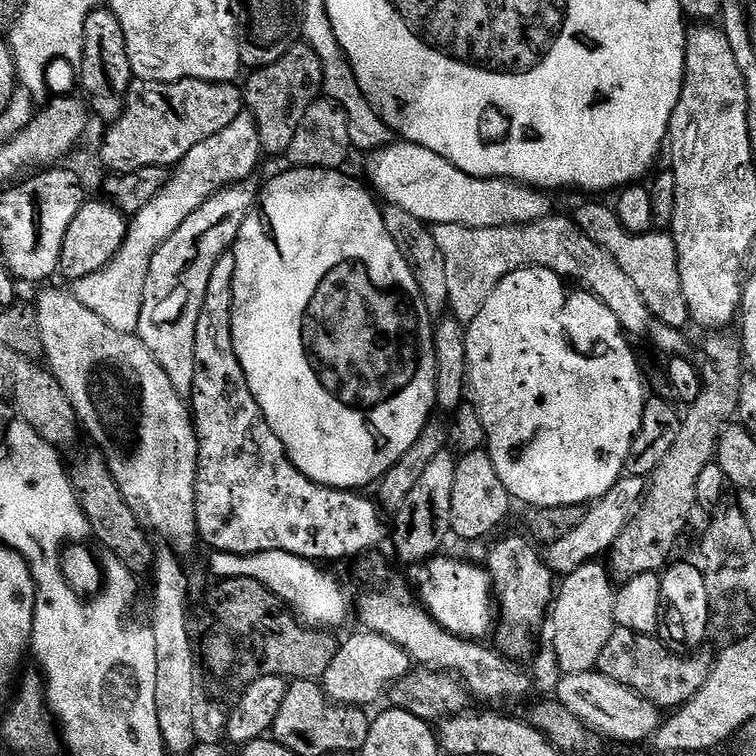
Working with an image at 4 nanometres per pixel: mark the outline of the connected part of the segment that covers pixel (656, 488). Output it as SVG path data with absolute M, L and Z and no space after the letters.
M716 330L705 335L708 337L704 340L704 356L708 365L702 368L698 398L687 409L688 416L686 412L681 419L678 438L674 438L670 454L666 454L653 470L639 508L607 553L607 567L617 581L623 582L647 572L659 573L667 568L673 559L672 551L694 513L698 478L706 465L713 463L720 429L737 415L740 380L746 373L740 337L735 331L728 331Z

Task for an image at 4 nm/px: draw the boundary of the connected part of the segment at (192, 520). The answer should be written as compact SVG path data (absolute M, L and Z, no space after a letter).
M45 287L43 289L45 292L34 301L34 307L38 318L38 326L40 327L42 356L43 359L48 359L46 364L52 377L59 382L62 390L66 390L66 398L70 398L70 402L76 411L77 421L82 425L83 431L85 428L92 435L93 442L97 444L93 445L108 464L114 482L118 482L118 490L122 490L122 498L126 498L126 506L130 506L130 510L134 510L134 514L149 533L155 534L157 532L164 539L163 543L171 548L173 552L185 554L184 552L190 551L195 544L198 544L196 530L196 471L198 470L198 458L200 457L200 443L196 437L196 425L185 397L180 396L178 390L174 390L174 382L170 382L166 370L162 370L162 366L158 366L158 358L154 358L154 354L150 354L150 350L146 350L146 346L141 342L139 335L130 332L119 332L110 326L106 326L106 322L102 322L102 318L98 318L98 314L94 314L94 310L86 310L86 306L82 306L71 291L64 289L63 292L60 288L47 288Z

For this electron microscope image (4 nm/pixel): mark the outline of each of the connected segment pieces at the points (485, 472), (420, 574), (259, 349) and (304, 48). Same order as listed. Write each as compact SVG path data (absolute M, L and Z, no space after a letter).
M477 450L461 455L456 462L454 494L450 498L451 535L460 540L480 540L488 536L508 516L514 507L512 495L502 486L498 470L488 457L487 451Z
M437 554L427 561L426 566L415 569L416 584L420 587L418 599L450 634L463 640L483 641L484 635L494 628L492 580L481 565L479 568L476 564L467 564L464 560L444 555Z
M295 166L289 167L289 169L289 172L284 172L281 176L274 177L265 188L263 185L259 189L258 203L254 211L248 215L248 220L242 222L242 230L238 234L234 245L236 254L234 306L232 307L234 350L238 354L238 362L242 362L242 370L246 374L246 382L250 386L250 390L254 394L254 398L258 402L258 406L270 426L270 430L282 442L284 452L288 455L288 461L302 474L306 474L306 478L310 478L319 484L324 484L328 488L364 490L367 484L375 485L381 476L385 476L388 473L390 466L394 466L394 462L398 462L398 458L402 458L402 454L406 454L406 450L410 450L410 446L414 446L414 442L418 442L418 434L422 434L422 430L426 427L428 421L433 419L434 409L436 408L436 355L434 354L434 338L432 337L434 318L426 310L426 302L422 302L422 290L418 290L418 282L414 282L414 274L410 274L410 266L406 262L406 258L402 258L398 246L394 246L394 238L390 238L390 230L386 230L384 213L377 197L367 187L364 189L358 181L351 180L346 174L347 171L344 170L334 168L297 168Z
M297 42L278 58L278 62L257 68L251 75L242 91L244 107L258 126L260 151L283 157L290 150L290 142L294 142L294 134L298 134L302 118L306 118L306 110L321 99L324 90L322 62L309 44Z

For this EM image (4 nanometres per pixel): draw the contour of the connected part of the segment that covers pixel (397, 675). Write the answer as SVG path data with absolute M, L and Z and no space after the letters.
M359 630L348 641L341 643L334 654L334 662L326 669L322 681L324 693L334 704L347 704L349 708L367 709L376 699L383 697L393 684L398 683L414 667L406 650L390 638L377 632Z

